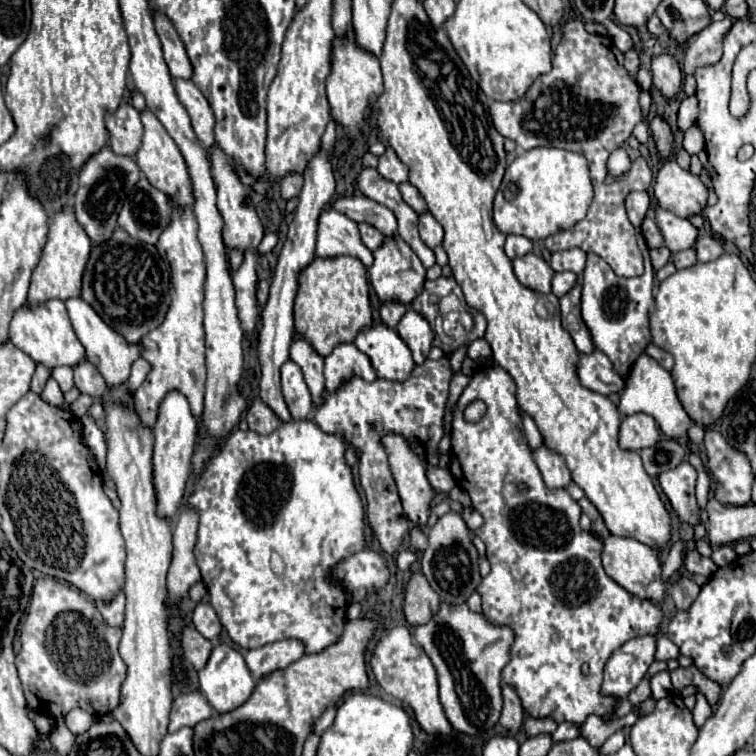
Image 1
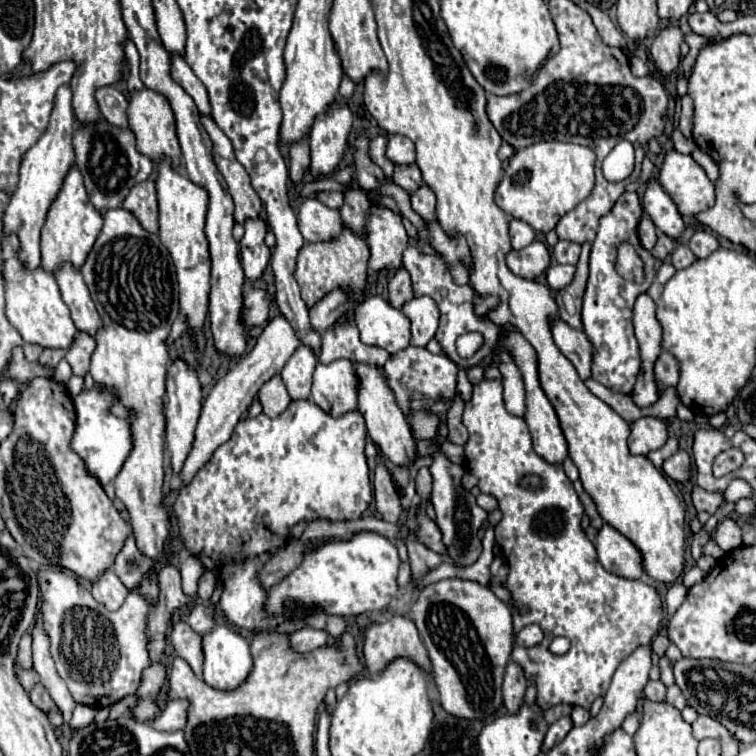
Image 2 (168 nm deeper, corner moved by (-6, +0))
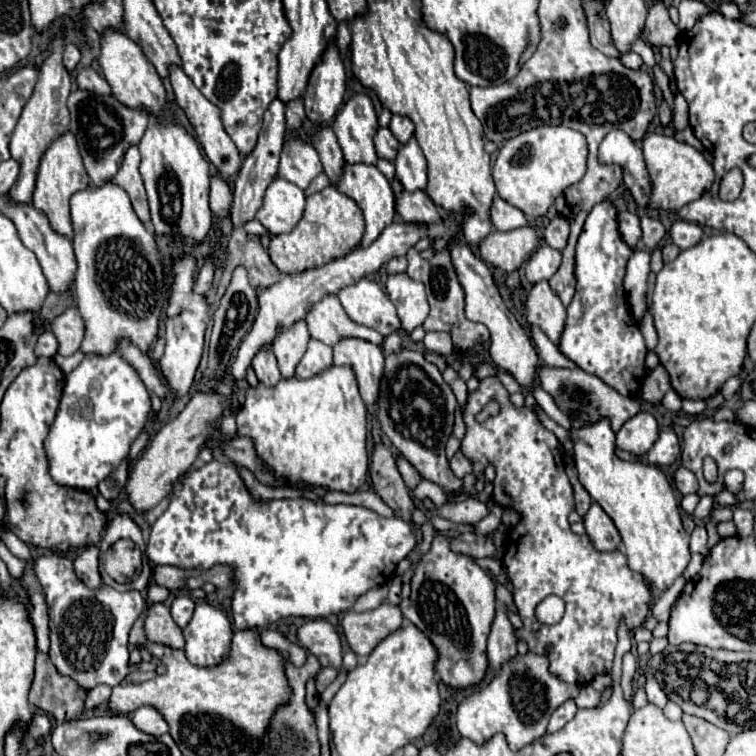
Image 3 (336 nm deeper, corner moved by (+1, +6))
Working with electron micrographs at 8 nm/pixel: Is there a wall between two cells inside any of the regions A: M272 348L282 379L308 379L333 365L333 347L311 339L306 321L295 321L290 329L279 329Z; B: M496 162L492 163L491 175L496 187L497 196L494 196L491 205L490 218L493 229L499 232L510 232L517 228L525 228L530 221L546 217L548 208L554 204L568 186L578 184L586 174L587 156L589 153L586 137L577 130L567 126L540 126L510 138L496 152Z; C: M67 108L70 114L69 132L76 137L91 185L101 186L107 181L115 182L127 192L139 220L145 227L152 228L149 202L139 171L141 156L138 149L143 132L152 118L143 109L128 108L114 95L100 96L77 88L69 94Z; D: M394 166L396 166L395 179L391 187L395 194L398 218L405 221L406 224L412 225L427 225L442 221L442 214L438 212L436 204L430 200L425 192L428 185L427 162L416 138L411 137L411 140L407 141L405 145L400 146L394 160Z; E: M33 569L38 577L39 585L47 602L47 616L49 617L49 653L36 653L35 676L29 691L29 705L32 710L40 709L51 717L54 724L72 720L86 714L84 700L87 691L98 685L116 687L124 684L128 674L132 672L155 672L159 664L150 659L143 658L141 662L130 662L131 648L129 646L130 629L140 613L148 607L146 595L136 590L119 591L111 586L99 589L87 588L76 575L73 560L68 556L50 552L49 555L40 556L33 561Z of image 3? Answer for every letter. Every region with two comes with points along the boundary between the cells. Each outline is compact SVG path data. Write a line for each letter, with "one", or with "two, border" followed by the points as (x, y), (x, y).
A: two, border (310, 338), (295, 368), (296, 376)
B: two, border (497, 195), (517, 207), (530, 220)
C: two, border (137, 147), (131, 145), (125, 151), (121, 165), (113, 180)
D: two, border (395, 179), (408, 192), (417, 189), (424, 191)
E: two, border (48, 654), (49, 660), (61, 675), (70, 677), (86, 691)

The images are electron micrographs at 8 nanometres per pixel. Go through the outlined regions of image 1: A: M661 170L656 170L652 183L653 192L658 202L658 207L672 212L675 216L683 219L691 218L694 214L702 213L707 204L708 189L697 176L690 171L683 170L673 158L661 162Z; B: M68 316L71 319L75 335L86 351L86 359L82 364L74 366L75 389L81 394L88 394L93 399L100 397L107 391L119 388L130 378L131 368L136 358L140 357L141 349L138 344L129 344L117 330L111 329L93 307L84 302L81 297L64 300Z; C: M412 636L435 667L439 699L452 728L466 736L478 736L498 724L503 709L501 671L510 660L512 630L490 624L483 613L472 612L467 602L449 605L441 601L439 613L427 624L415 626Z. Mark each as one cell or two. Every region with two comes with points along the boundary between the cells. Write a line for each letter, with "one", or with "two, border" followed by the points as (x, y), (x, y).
A: one
B: two, border (86, 359), (95, 367), (108, 389)
C: one

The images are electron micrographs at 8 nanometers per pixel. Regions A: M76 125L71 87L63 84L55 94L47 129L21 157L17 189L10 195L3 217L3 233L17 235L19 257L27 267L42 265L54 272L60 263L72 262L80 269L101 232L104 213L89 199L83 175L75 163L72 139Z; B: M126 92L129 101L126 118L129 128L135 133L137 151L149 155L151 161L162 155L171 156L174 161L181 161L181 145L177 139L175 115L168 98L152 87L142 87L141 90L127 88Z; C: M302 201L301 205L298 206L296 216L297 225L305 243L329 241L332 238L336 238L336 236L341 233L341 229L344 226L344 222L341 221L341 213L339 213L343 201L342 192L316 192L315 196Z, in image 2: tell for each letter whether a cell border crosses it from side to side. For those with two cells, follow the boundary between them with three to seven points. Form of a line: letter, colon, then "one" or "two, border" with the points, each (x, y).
A: two, border (74, 163), (65, 172), (41, 224), (41, 264)
B: one
C: two, border (314, 198), (329, 207), (338, 209)

